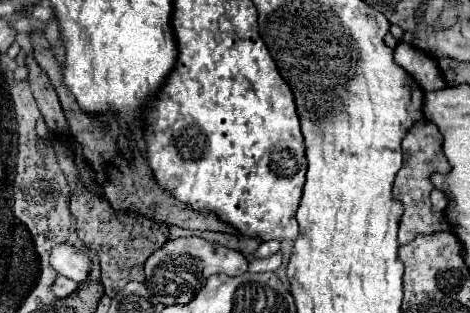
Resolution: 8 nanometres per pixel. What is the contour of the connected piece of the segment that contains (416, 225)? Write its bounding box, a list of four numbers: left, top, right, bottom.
[393,118,451,244]

